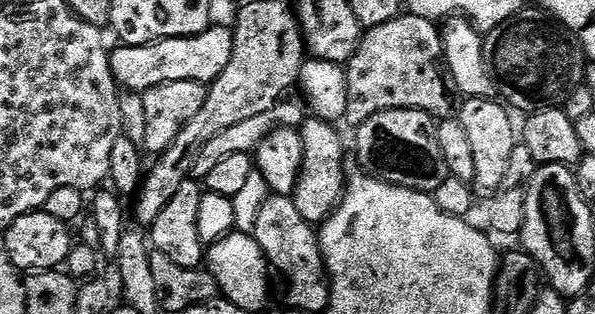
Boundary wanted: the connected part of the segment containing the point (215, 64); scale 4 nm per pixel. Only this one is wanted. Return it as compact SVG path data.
M209 26L205 32L193 36L179 36L169 40L156 40L153 44L142 46L116 46L108 57L112 67L112 77L117 85L129 93L143 94L147 88L165 84L171 80L193 80L202 85L209 85L222 74L226 62L230 62L232 53L232 28Z

